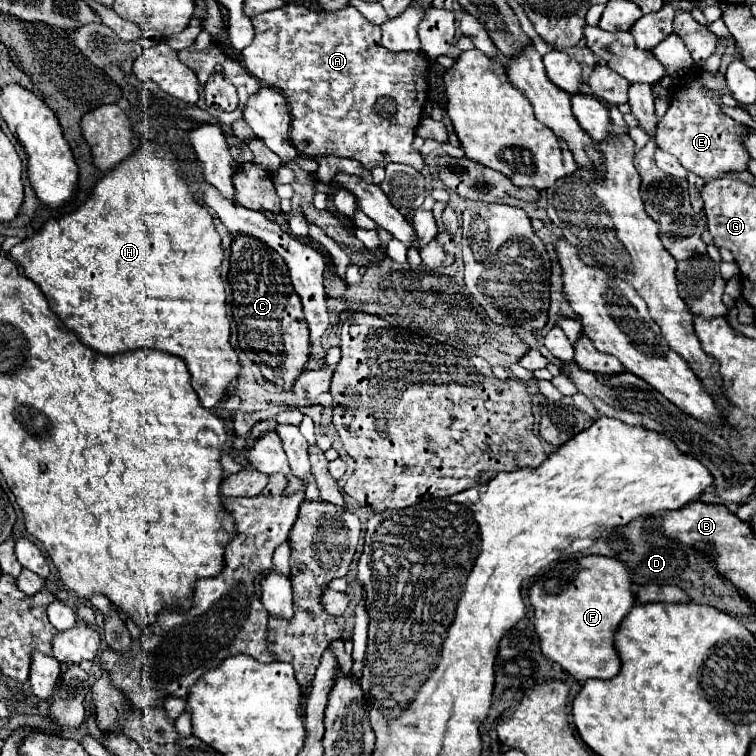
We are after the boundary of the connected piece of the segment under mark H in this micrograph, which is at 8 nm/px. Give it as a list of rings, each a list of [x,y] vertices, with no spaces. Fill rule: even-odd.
[[[142,139],[140,148],[134,151],[132,156],[128,156],[126,160],[122,160],[116,168],[112,168],[106,176],[102,176],[94,190],[92,196],[73,212],[50,218],[40,232],[36,232],[32,238],[22,240],[18,246],[14,246],[10,250],[10,256],[20,262],[20,266],[24,268],[24,274],[36,282],[36,286],[42,290],[42,294],[48,298],[50,302],[50,310],[54,310],[54,314],[58,314],[58,318],[64,322],[66,328],[70,328],[72,332],[76,332],[76,336],[90,346],[96,352],[102,352],[106,356],[112,356],[116,352],[122,350],[136,350],[136,348],[158,348],[176,356],[182,356],[184,362],[188,364],[188,370],[192,374],[192,388],[196,390],[200,404],[204,408],[214,408],[226,394],[226,384],[230,380],[236,380],[236,376],[240,374],[240,364],[238,364],[238,354],[236,350],[230,346],[230,322],[228,322],[228,306],[226,302],[226,290],[220,278],[220,264],[224,258],[224,250],[222,250],[222,238],[216,232],[214,226],[214,218],[210,216],[210,212],[206,208],[202,208],[196,200],[194,200],[194,192],[190,190],[190,186],[186,184],[178,158],[174,154],[174,150],[170,146],[158,144],[157,139]]]

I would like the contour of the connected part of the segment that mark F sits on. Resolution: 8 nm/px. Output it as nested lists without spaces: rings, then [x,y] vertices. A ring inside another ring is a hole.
[[[582,556],[558,562],[534,580],[528,594],[534,608],[534,630],[540,638],[540,650],[548,660],[560,664],[578,682],[586,682],[590,678],[608,680],[620,672],[620,658],[614,650],[614,632],[634,606],[632,582],[622,562],[606,556]]]

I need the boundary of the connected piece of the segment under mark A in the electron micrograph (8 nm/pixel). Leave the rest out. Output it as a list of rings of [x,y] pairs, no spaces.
[[[288,4],[284,8],[278,8],[278,10],[270,10],[270,12],[264,12],[264,14],[258,14],[252,18],[252,24],[254,24],[254,40],[252,44],[242,52],[244,56],[244,66],[246,70],[258,78],[260,82],[264,82],[264,86],[268,88],[276,88],[278,92],[282,92],[282,96],[288,100],[288,106],[290,106],[290,116],[292,116],[292,122],[290,122],[290,140],[292,140],[292,146],[306,154],[306,156],[322,156],[322,154],[336,154],[336,156],[346,156],[346,158],[354,158],[358,160],[366,170],[374,170],[376,166],[386,166],[390,162],[398,162],[398,164],[406,164],[406,166],[412,166],[414,170],[422,170],[424,168],[424,160],[418,152],[414,152],[412,148],[412,142],[414,142],[414,136],[416,136],[416,126],[422,118],[422,110],[424,110],[424,104],[426,104],[426,98],[428,98],[428,58],[424,52],[402,52],[402,54],[390,54],[388,50],[382,50],[380,46],[380,28],[378,26],[370,26],[370,22],[366,22],[366,18],[362,14],[358,14],[356,8],[348,6],[348,8],[342,8],[342,10],[336,10],[336,12],[314,12],[314,10],[308,10],[306,6],[298,6],[298,4]]]

